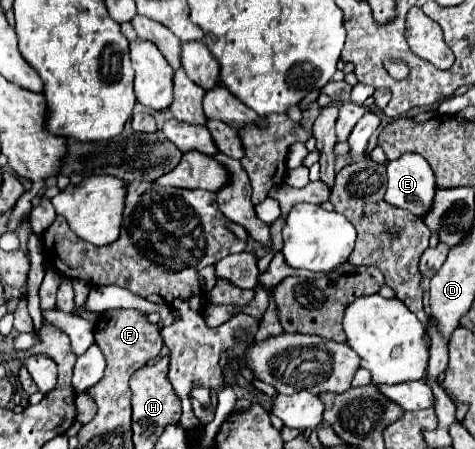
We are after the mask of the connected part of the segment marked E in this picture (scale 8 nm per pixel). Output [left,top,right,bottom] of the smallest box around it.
[385,152,435,218]

